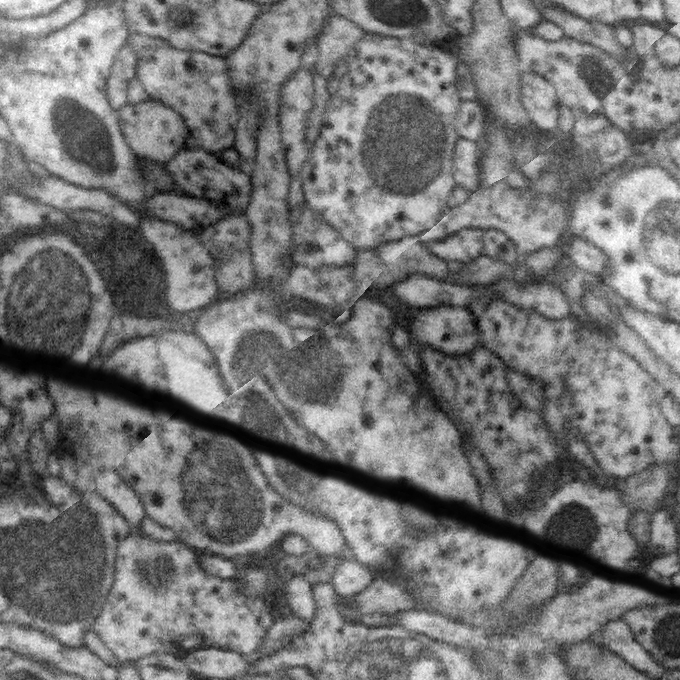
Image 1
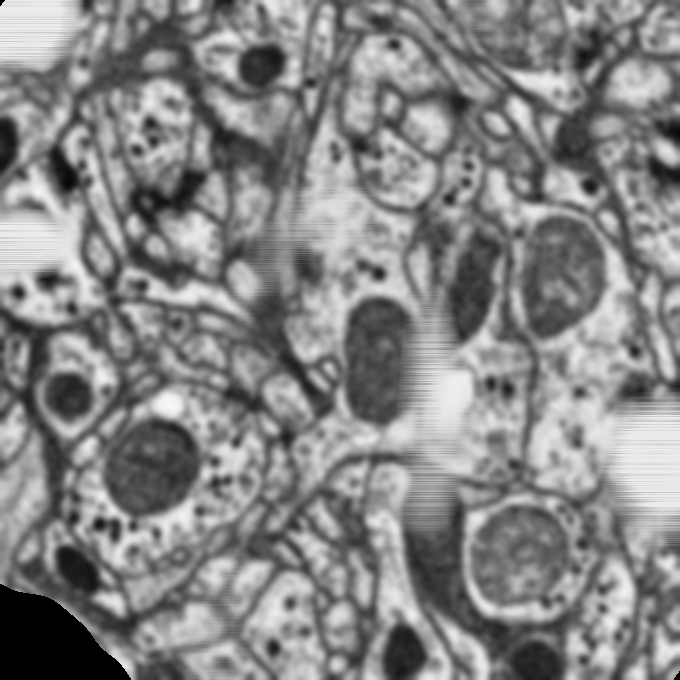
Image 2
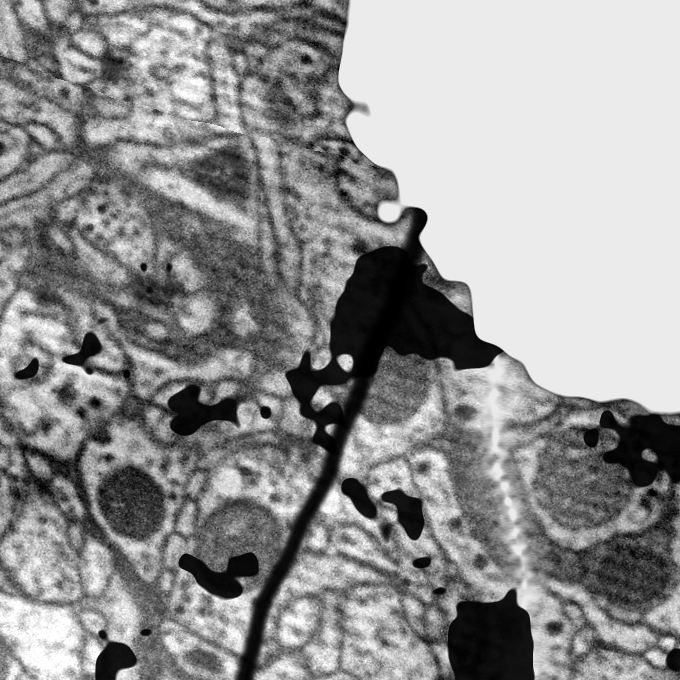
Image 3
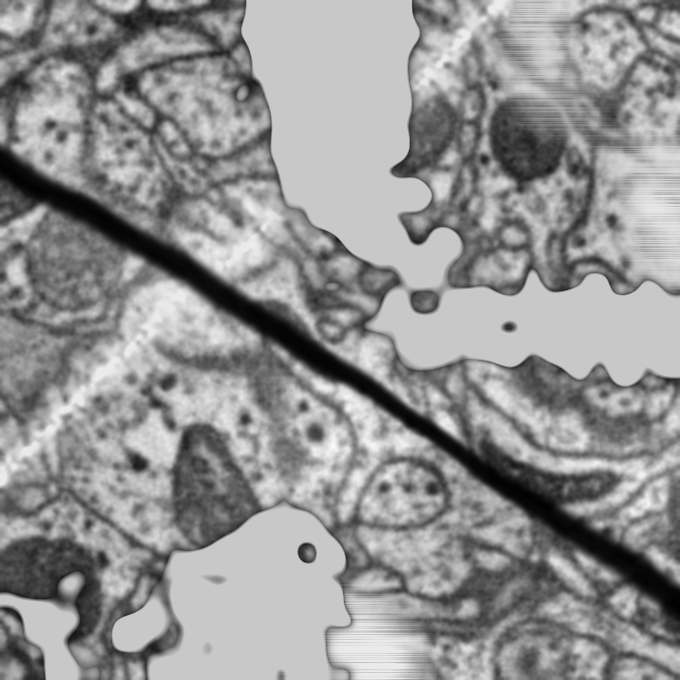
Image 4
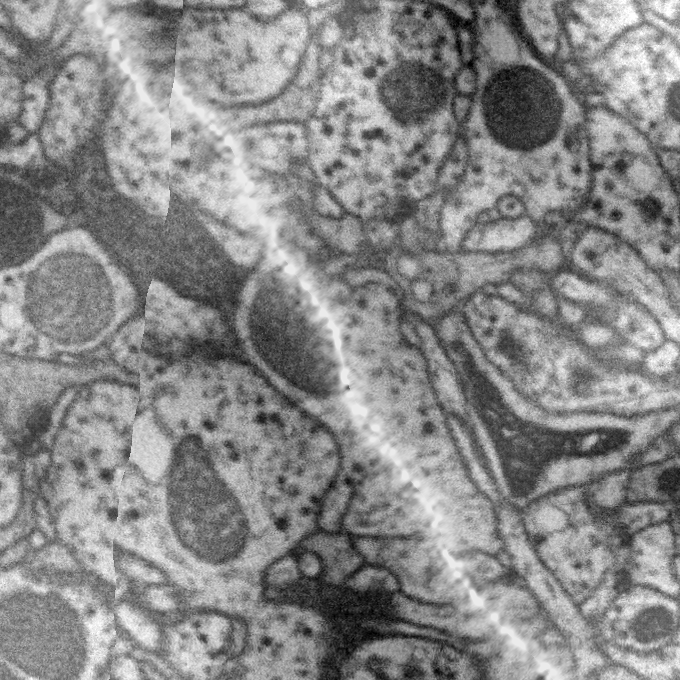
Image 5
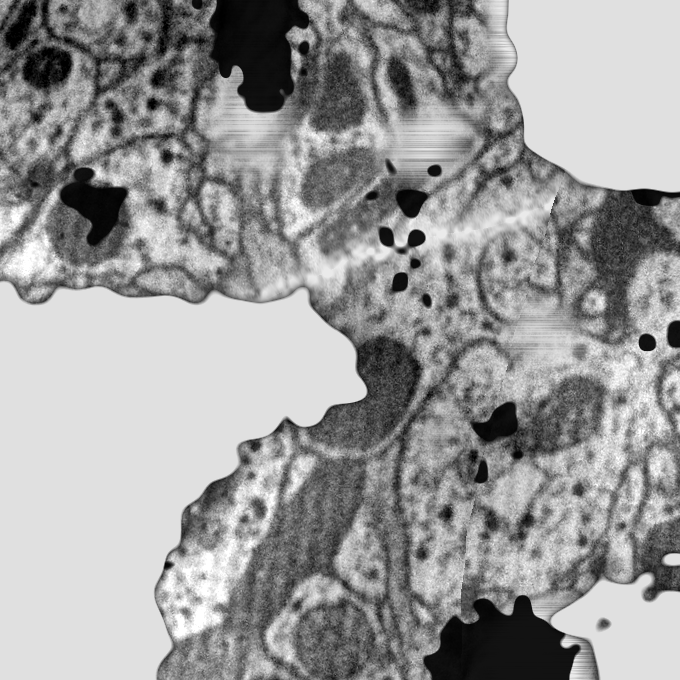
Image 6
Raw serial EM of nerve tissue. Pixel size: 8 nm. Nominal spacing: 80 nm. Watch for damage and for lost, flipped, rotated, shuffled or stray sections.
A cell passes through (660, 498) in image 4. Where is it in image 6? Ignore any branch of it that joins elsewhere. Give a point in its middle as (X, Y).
(502, 96)

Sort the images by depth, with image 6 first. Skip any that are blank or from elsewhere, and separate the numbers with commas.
6, 5, 4, 3, 2, 1

